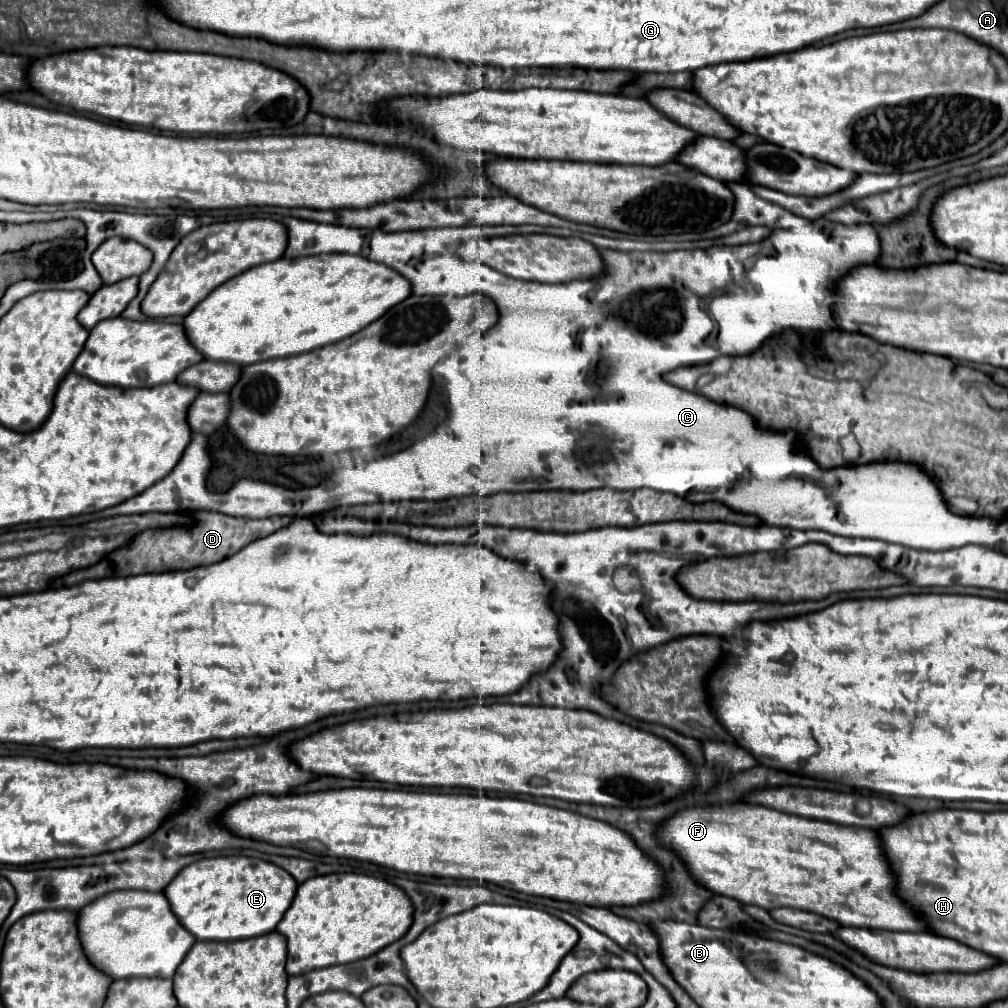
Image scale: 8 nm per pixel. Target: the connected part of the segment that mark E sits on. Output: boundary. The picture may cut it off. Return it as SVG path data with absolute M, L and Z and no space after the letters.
M218 856L202 858L180 870L164 894L180 924L196 940L244 940L276 928L296 886L296 880L276 864L246 856Z

